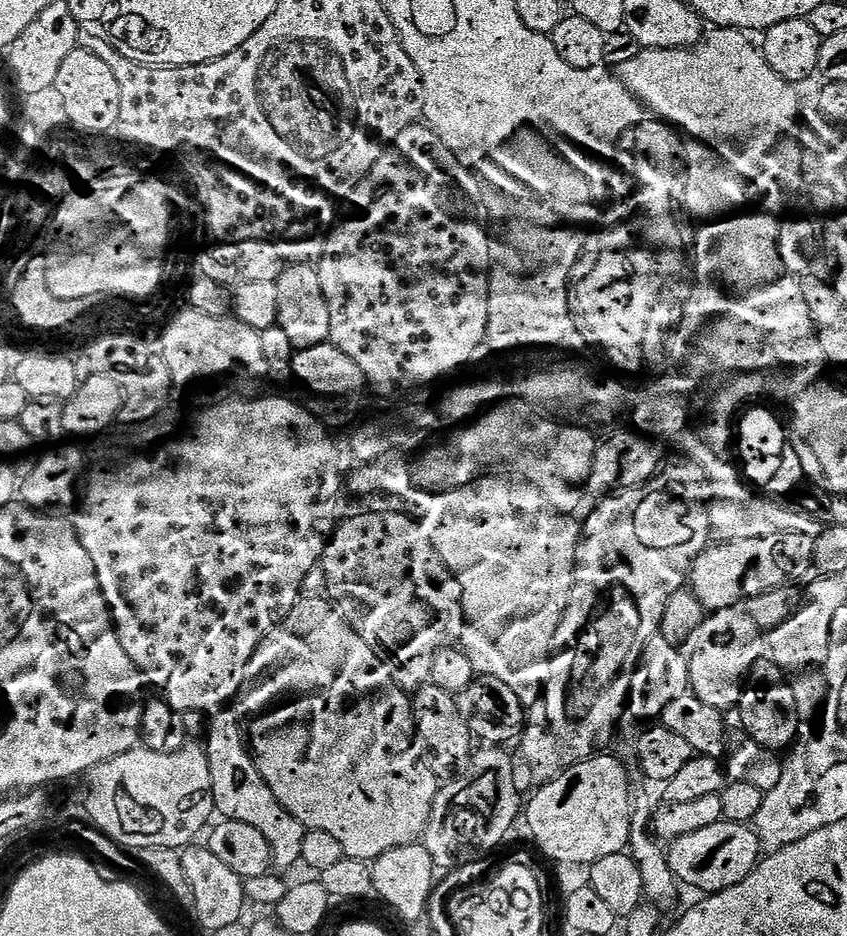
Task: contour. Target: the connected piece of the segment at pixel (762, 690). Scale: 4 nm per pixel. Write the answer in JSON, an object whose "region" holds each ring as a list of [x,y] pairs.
{"region":[[[762,658],[748,673],[744,693],[740,695],[738,713],[744,723],[747,739],[773,750],[791,749],[800,725],[798,706],[794,702],[794,690],[784,671],[773,660]]]}

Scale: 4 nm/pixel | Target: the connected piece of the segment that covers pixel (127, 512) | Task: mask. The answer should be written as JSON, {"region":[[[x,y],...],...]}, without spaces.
{"region":[[[259,396],[228,398],[205,407],[208,409],[197,416],[161,414],[144,424],[129,427],[124,440],[116,436],[106,441],[100,448],[100,457],[93,464],[91,461],[86,491],[75,513],[77,516],[74,516],[76,533],[82,546],[86,546],[86,554],[90,554],[90,562],[94,562],[98,586],[108,603],[108,613],[112,615],[122,650],[126,650],[130,662],[134,662],[143,679],[147,683],[149,680],[160,691],[157,693],[163,700],[181,714],[215,714],[239,697],[246,678],[246,666],[250,666],[254,650],[258,650],[262,638],[266,638],[266,634],[270,634],[270,630],[290,614],[292,607],[300,603],[302,582],[306,582],[310,570],[318,567],[328,537],[338,523],[336,503],[340,500],[340,488],[342,492],[342,476],[340,480],[340,452],[332,441],[333,433],[303,403],[287,400],[284,396]]]}

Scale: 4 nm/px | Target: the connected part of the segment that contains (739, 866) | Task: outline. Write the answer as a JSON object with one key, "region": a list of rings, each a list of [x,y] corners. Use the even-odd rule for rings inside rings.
{"region":[[[723,819],[714,822],[714,826],[705,826],[702,830],[694,830],[694,834],[684,834],[682,838],[671,841],[666,848],[670,870],[676,875],[677,881],[688,888],[697,888],[700,894],[711,894],[730,890],[730,886],[738,886],[742,878],[746,878],[754,871],[762,859],[760,846],[760,835],[756,833],[755,827],[730,822]]]}

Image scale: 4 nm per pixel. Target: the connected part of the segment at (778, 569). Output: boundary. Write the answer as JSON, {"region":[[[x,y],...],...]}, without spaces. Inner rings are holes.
{"region":[[[778,534],[766,538],[746,538],[713,543],[692,563],[690,587],[705,613],[721,612],[743,605],[762,594],[799,585],[799,580],[813,571],[813,537],[806,534]]]}

